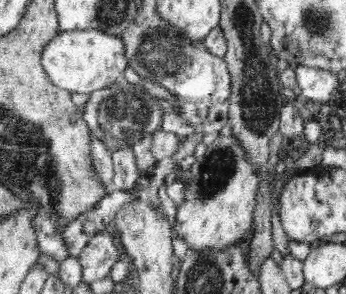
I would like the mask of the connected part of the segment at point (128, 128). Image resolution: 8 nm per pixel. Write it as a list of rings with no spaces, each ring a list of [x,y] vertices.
[[[124,77],[109,84],[108,87],[92,91],[88,95],[81,118],[86,122],[86,127],[90,128],[93,139],[112,154],[131,149],[135,141],[157,133],[161,129],[166,109],[164,103],[158,101],[158,97],[150,95],[140,85],[128,83]]]

